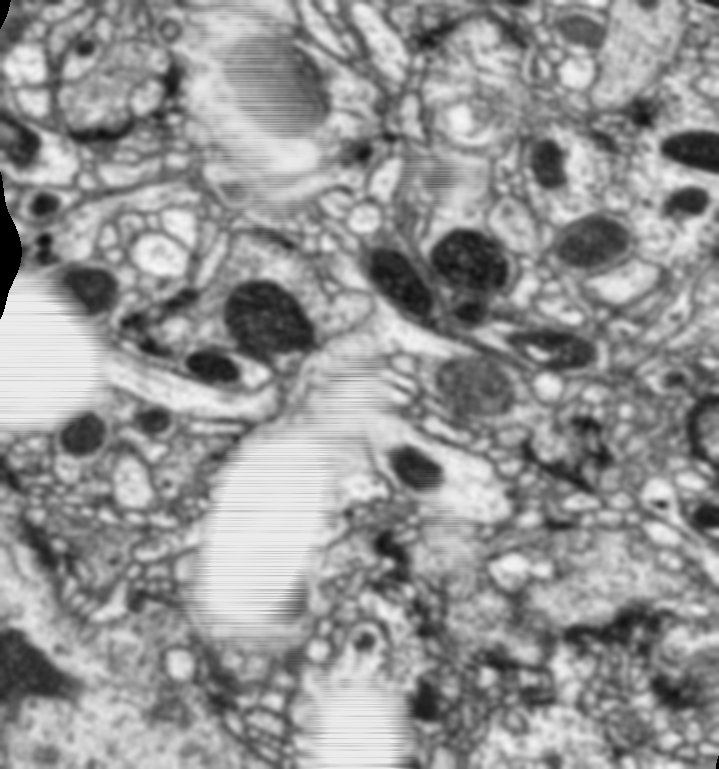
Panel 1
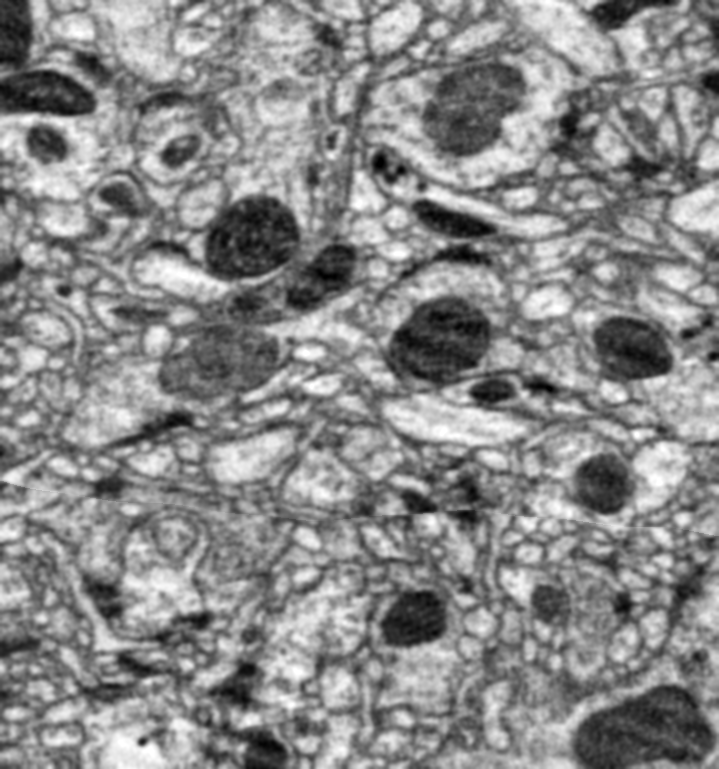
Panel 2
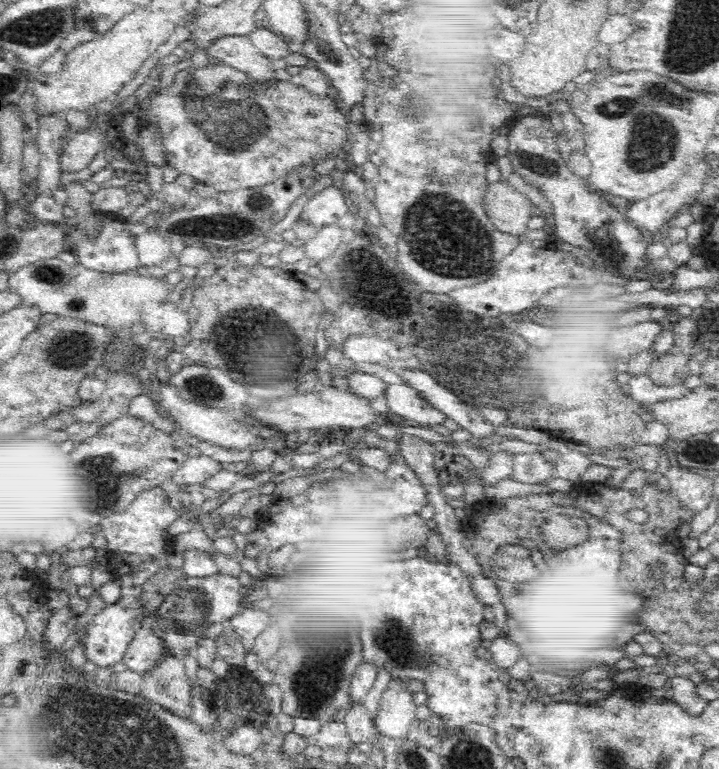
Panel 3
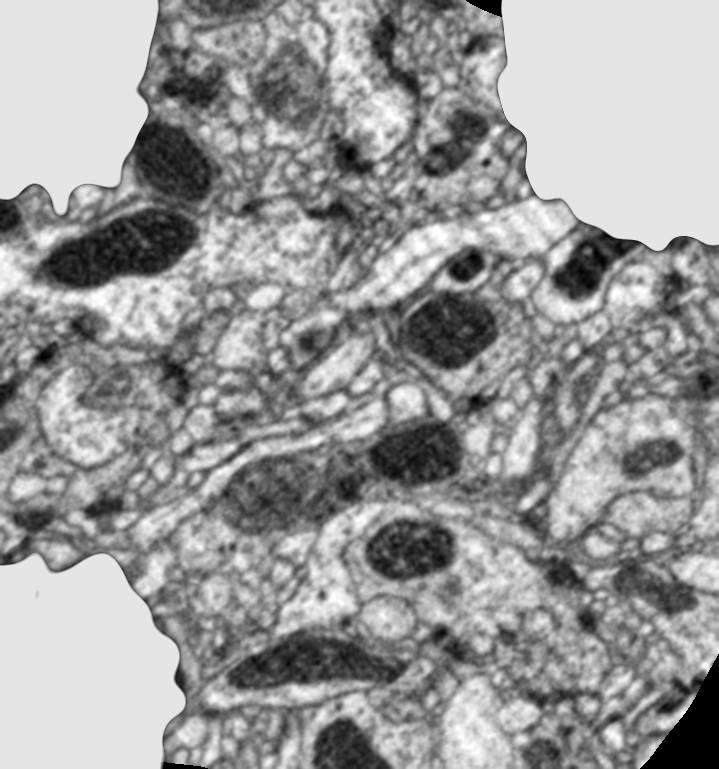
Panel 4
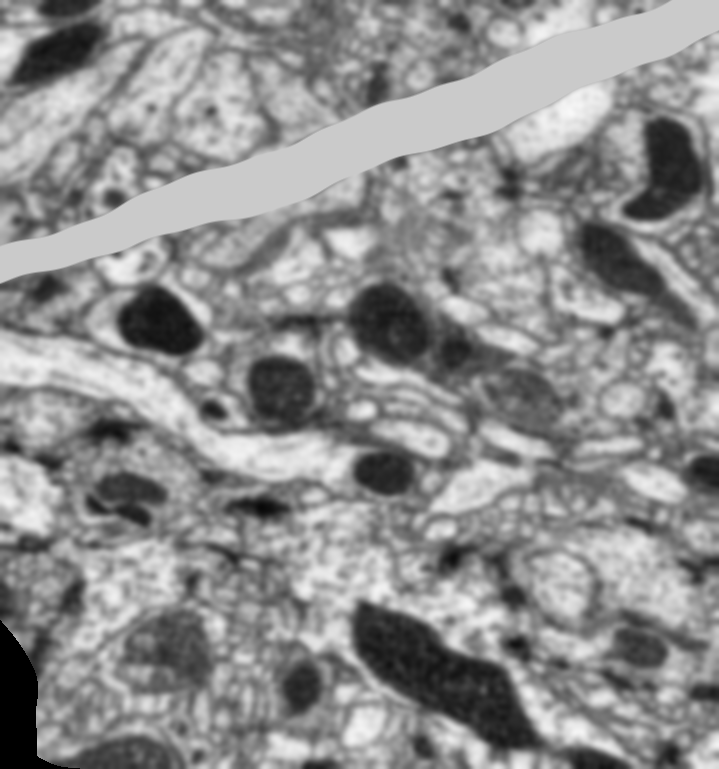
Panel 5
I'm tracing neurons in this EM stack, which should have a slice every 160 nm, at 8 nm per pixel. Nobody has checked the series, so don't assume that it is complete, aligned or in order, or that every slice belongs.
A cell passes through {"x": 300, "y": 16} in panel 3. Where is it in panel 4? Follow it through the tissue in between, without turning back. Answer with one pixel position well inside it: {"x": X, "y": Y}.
{"x": 708, "y": 572}

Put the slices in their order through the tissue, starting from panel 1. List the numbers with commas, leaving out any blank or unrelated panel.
1, 2, 3, 4, 5

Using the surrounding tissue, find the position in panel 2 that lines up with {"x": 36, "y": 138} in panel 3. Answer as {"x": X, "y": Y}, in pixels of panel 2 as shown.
{"x": 662, "y": 136}

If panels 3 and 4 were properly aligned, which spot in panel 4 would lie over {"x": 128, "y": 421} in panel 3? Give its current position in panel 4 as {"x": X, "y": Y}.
{"x": 483, "y": 187}

